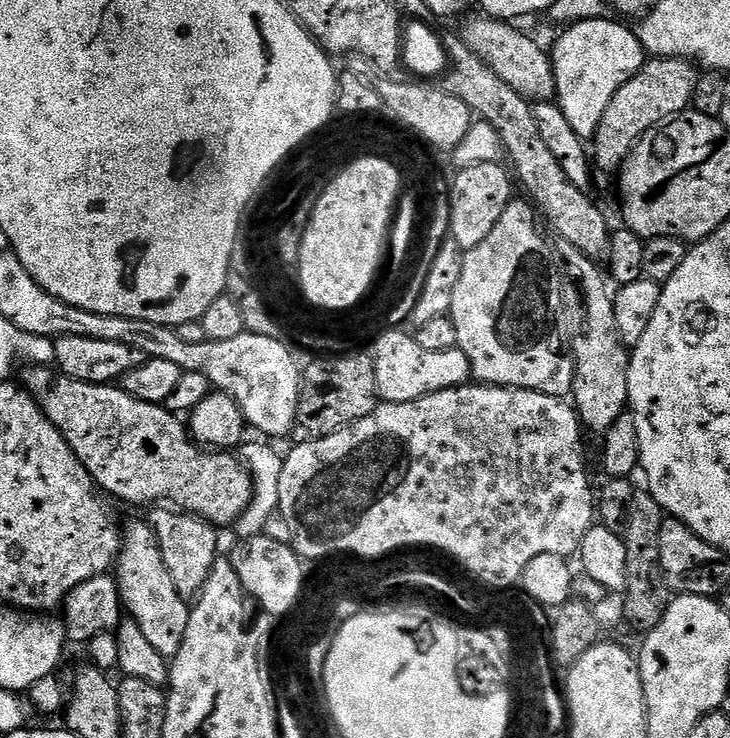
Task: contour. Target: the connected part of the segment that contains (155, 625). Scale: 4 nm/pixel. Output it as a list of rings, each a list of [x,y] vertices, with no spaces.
[[[136,520],[122,532],[120,554],[114,565],[116,583],[120,586],[120,596],[131,619],[142,626],[142,634],[158,654],[166,658],[174,657],[186,638],[186,626],[190,611],[186,600],[180,596],[171,580],[170,570],[162,558],[159,542],[148,522]]]

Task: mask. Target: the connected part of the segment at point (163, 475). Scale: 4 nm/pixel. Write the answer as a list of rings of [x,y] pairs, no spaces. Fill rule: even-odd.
[[[28,364],[25,369],[22,387],[40,403],[46,418],[50,418],[62,438],[66,438],[70,450],[74,450],[82,466],[86,466],[92,476],[93,485],[109,497],[117,496],[128,504],[147,506],[157,502],[171,502],[177,509],[200,517],[213,526],[235,525],[250,506],[253,478],[241,457],[228,450],[205,450],[192,439],[185,421],[183,424],[180,421],[183,419],[177,413],[168,411],[163,404],[142,402],[120,386],[78,382],[69,376],[57,375],[52,384],[53,369],[48,366]]]

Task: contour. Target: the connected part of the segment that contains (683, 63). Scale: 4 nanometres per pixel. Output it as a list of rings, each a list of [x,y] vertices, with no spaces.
[[[679,58],[649,59],[640,72],[634,74],[634,78],[630,78],[630,82],[626,82],[626,86],[622,86],[622,90],[618,90],[618,94],[614,94],[614,98],[610,98],[610,106],[606,106],[606,114],[602,114],[602,122],[594,137],[595,167],[597,169],[598,167],[613,168],[613,170],[623,168],[624,161],[632,153],[632,147],[640,141],[645,132],[649,132],[651,128],[657,127],[661,122],[667,122],[672,117],[681,115],[692,104],[692,92],[696,88],[697,75],[697,69],[687,60]]]

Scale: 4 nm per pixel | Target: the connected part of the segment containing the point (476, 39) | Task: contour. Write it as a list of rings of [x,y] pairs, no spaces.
[[[477,14],[465,22],[462,39],[469,50],[478,54],[478,58],[482,58],[486,62],[486,66],[490,66],[490,70],[494,70],[494,74],[498,74],[498,78],[502,78],[502,82],[506,82],[506,86],[514,86],[514,90],[518,90],[523,96],[528,97],[529,101],[551,101],[556,94],[551,55],[545,49],[543,52],[530,37],[523,36],[516,27],[515,23]]]

